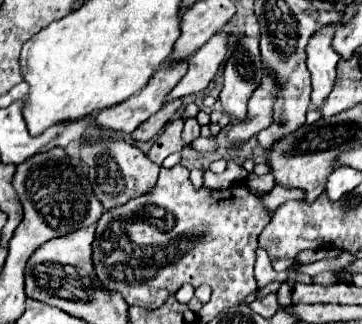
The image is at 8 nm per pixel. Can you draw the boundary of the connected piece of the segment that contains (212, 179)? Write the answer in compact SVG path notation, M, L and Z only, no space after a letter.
M231 161L231 165L222 172L222 174L214 174L212 170L204 170L204 186L210 188L228 188L238 181L243 181L247 178L248 172L240 165Z

